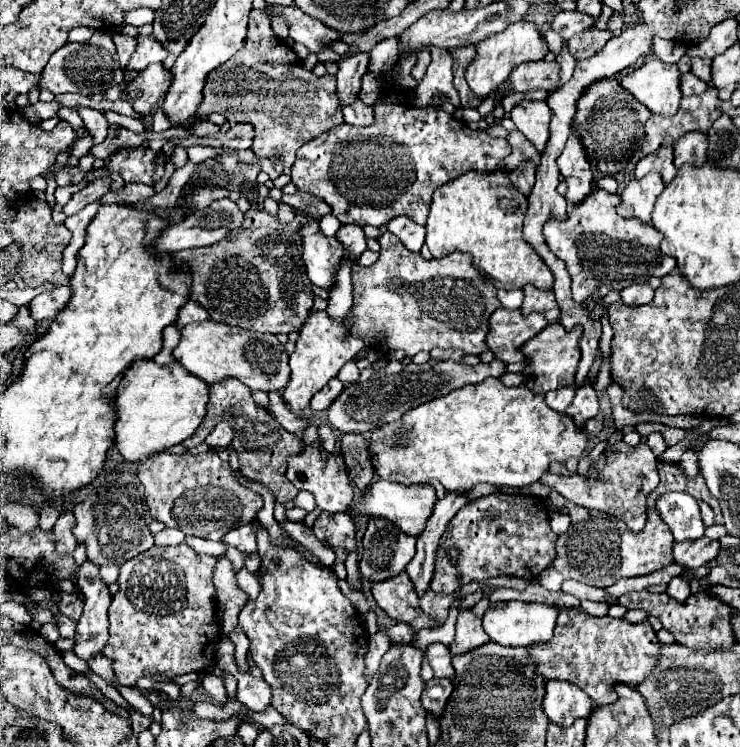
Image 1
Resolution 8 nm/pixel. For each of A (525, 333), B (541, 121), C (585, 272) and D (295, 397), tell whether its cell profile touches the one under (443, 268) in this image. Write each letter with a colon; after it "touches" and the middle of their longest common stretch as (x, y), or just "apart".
A: touches (488, 327)
B: apart
C: apart
D: touches (353, 335)

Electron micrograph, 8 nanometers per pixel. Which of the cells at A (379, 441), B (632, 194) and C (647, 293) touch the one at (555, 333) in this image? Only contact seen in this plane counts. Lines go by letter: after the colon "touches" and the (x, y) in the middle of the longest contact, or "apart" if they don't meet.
A: touches (532, 391)
B: apart
C: apart

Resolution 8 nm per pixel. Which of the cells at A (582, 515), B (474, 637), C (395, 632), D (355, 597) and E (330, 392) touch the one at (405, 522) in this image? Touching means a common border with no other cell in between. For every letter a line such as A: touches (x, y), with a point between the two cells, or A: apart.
A: apart
B: apart
C: apart
D: apart
E: apart

